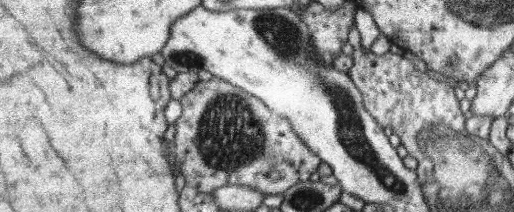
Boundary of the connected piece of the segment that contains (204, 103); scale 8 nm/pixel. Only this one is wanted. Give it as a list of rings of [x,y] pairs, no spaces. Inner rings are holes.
[[[213,76],[209,82],[196,80],[196,85],[194,88],[185,94],[180,100],[182,106],[181,116],[178,118],[176,123],[176,139],[172,144],[172,150],[175,151],[176,160],[180,165],[180,173],[183,174],[185,178],[185,184],[190,187],[197,187],[201,193],[212,193],[218,188],[229,186],[229,185],[245,185],[251,188],[255,188],[263,193],[267,194],[284,194],[292,186],[296,184],[308,181],[315,172],[317,168],[321,166],[321,156],[317,156],[299,136],[297,132],[293,132],[293,126],[291,126],[291,120],[283,118],[279,115],[275,115],[273,110],[269,110],[265,106],[265,102],[257,99],[253,95],[246,94],[246,92],[240,87],[235,87],[225,80],[221,80],[219,77]]]

